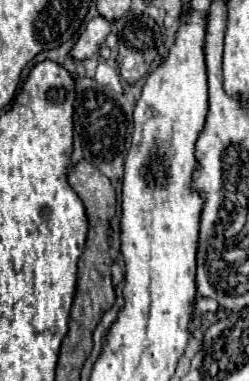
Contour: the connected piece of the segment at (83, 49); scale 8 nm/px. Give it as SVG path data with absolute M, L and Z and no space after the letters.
M102 16L92 18L92 20L88 22L86 30L82 32L80 40L78 40L76 46L72 48L70 56L76 58L76 60L84 60L84 58L94 56L94 54L100 50L100 46L104 44L104 40L106 40L106 36L110 34L112 26L114 26L114 24L108 22L108 20L104 20Z

